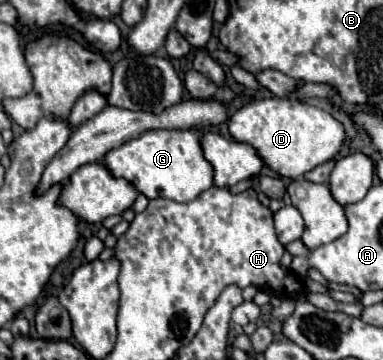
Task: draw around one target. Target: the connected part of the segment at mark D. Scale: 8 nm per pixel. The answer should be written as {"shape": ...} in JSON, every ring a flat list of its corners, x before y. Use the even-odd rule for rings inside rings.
{"shape":[[264,98,244,104,230,120,230,134,234,140,254,144,258,156,278,176,298,178,318,164,334,158,344,142,344,128,328,112,302,102,298,98]]}

